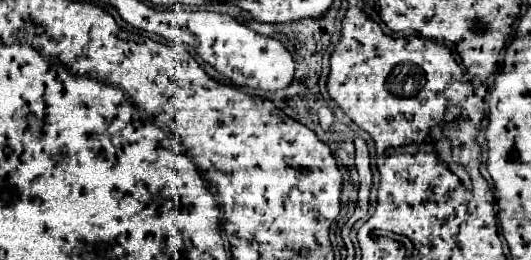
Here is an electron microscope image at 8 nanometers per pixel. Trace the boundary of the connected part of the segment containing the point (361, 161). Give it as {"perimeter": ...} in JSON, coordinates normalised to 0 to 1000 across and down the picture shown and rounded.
{"perimeter":[[[672,523],[669,538],[669,646],[672,646],[672,669],[676,669],[676,754],[680,754],[680,777],[672,777],[672,800],[680,808],[691,808],[687,792],[695,792],[691,762],[695,754],[695,708],[699,708],[699,646],[695,646],[695,585],[691,585],[691,554],[680,523]]]}

